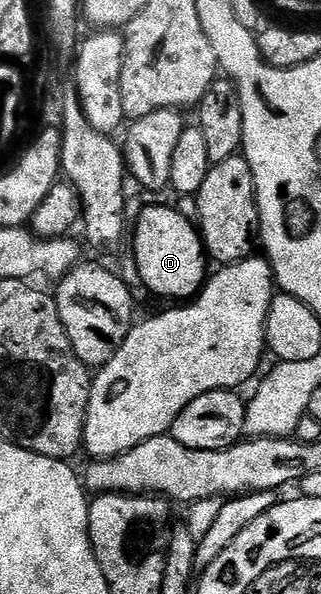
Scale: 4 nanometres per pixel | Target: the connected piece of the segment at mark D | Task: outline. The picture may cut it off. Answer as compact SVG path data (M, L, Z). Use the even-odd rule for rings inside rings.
M148 205L140 214L135 227L135 259L139 264L139 277L155 298L193 298L208 280L208 254L199 230L191 218L189 221L180 212L166 205Z

